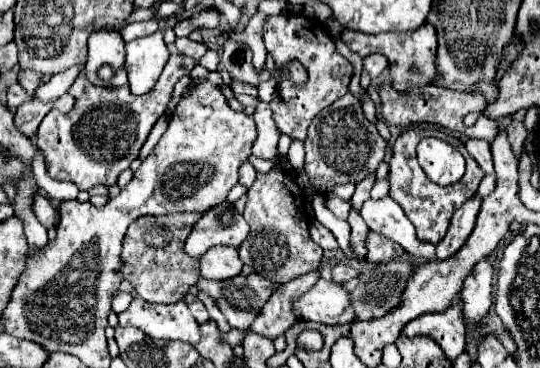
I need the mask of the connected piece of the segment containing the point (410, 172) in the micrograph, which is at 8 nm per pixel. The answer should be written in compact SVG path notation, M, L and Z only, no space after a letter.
M409 128L409 130L405 130L405 132L399 134L399 138L395 140L395 144L391 148L389 176L387 176L387 180L391 184L391 194L389 196L405 210L407 218L417 228L417 236L421 240L437 244L445 236L453 212L457 208L461 208L461 204L465 204L477 192L477 186L479 186L479 182L483 178L483 170L471 158L471 154L465 150L465 144L459 142L459 150L461 150L461 154L467 160L467 172L465 172L465 176L457 184L451 184L451 186L437 186L435 182L429 182L429 178L425 178L425 172L421 170L421 166L417 162L417 156L415 156L415 146L425 136L431 136L431 130L427 130L427 128Z

